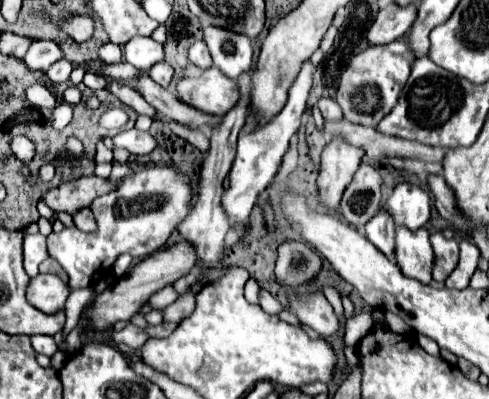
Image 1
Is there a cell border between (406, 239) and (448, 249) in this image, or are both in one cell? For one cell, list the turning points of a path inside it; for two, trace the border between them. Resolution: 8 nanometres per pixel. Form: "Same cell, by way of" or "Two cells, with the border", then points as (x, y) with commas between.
Two cells, with the border (431, 232), (429, 235), (429, 241), (432, 245), (434, 253), (434, 265), (431, 271), (433, 279)

